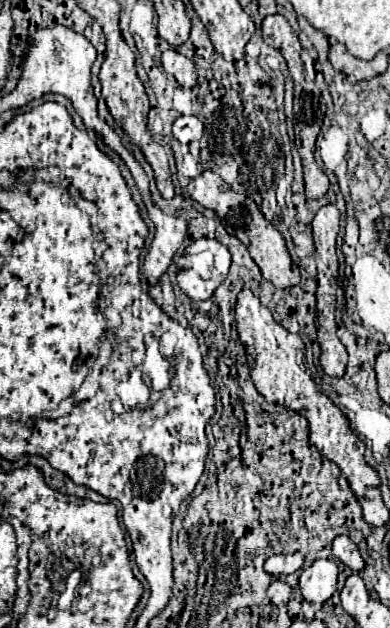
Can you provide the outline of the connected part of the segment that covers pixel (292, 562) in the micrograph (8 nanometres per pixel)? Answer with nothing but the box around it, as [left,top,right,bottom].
[264,552,304,576]

